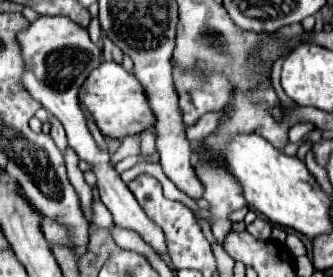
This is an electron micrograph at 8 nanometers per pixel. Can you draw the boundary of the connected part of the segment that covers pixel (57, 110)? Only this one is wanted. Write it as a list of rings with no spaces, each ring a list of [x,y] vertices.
[[[68,17],[36,19],[34,23],[30,23],[30,27],[26,31],[18,33],[18,43],[22,47],[22,59],[26,63],[26,71],[22,75],[24,87],[32,93],[32,97],[36,101],[42,103],[44,109],[48,109],[52,115],[56,115],[60,119],[60,123],[64,125],[68,145],[78,153],[80,159],[84,159],[90,165],[92,173],[96,175],[100,199],[110,209],[114,223],[118,227],[138,231],[142,235],[142,239],[156,253],[168,253],[164,237],[162,237],[162,229],[146,217],[146,213],[142,211],[142,207],[138,205],[138,201],[134,199],[130,189],[122,183],[120,175],[116,173],[114,165],[110,163],[110,155],[96,145],[96,141],[86,125],[86,117],[78,105],[80,85],[90,75],[90,71],[100,65],[100,53],[102,53],[100,45],[90,41],[88,29],[82,29],[82,25],[70,21]]]

